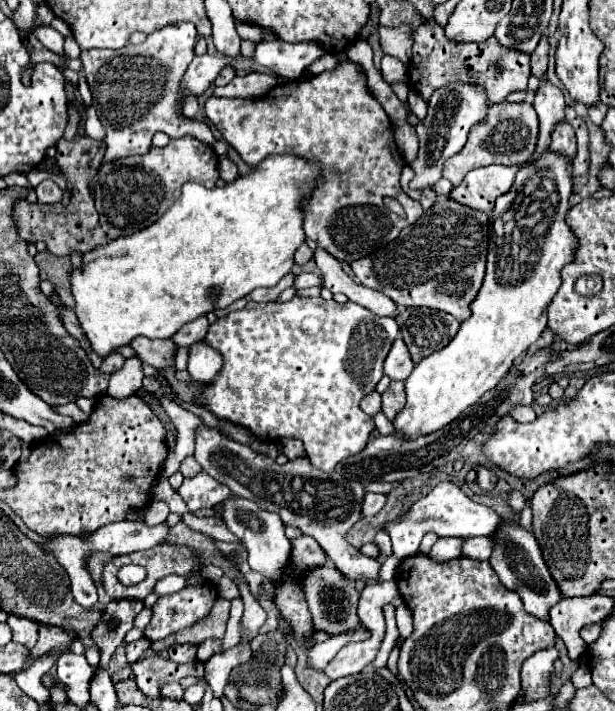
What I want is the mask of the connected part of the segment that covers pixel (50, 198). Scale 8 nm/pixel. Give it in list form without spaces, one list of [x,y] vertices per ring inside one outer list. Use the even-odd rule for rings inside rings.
[[[42,181],[34,191],[40,203],[56,203],[62,199],[62,191],[54,181]]]

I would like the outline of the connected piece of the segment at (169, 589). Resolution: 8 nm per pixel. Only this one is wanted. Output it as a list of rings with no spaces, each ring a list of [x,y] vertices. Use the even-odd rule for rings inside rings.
[[[193,572],[187,577],[175,574],[168,575],[157,582],[153,592],[161,596],[176,593],[185,587],[188,579],[197,575],[200,575],[200,572]]]

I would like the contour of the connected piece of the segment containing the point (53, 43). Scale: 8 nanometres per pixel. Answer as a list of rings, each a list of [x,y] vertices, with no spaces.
[[[38,27],[38,29],[34,29],[34,35],[46,49],[50,49],[54,53],[62,53],[62,35],[56,29]]]

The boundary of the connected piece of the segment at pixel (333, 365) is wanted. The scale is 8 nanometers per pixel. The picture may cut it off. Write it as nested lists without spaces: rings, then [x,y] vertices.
[[[294,297],[286,303],[254,303],[250,301],[242,311],[234,311],[234,313],[228,313],[226,317],[220,317],[216,323],[210,325],[204,341],[216,349],[220,355],[222,355],[222,369],[216,373],[216,377],[204,385],[204,389],[200,393],[194,395],[194,403],[200,405],[200,407],[206,407],[208,411],[212,411],[216,417],[220,419],[226,419],[226,421],[232,421],[236,425],[242,425],[246,429],[250,429],[258,439],[262,441],[280,441],[280,439],[300,439],[306,447],[306,453],[312,461],[314,467],[318,467],[320,471],[326,471],[326,473],[332,473],[336,469],[336,465],[342,461],[342,459],[348,459],[352,455],[358,455],[360,451],[364,451],[366,443],[368,443],[368,437],[374,429],[374,421],[370,415],[366,415],[362,409],[360,409],[360,399],[368,393],[372,393],[378,385],[378,381],[382,379],[382,363],[396,339],[396,333],[398,333],[398,323],[396,319],[390,319],[390,317],[378,317],[374,315],[372,311],[348,301],[344,305],[336,303],[336,301],[316,301],[316,299],[310,299],[310,297]]]

